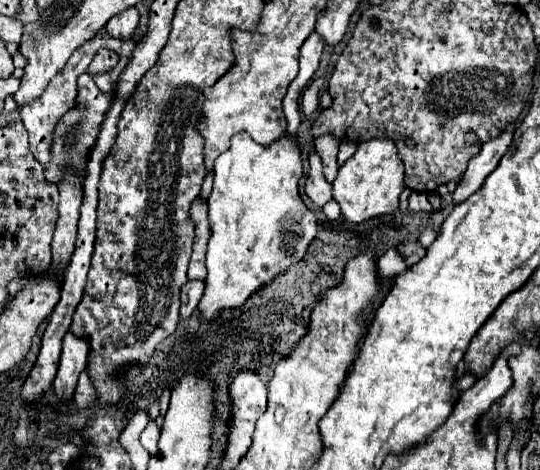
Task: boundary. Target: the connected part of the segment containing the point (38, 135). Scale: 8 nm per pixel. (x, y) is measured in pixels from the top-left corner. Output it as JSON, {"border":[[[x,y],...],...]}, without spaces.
{"border":[[[105,28],[99,30],[99,34],[97,34],[95,38],[87,40],[87,44],[83,44],[81,48],[77,48],[77,52],[73,52],[71,60],[69,60],[69,62],[65,64],[65,68],[63,68],[63,70],[61,70],[61,72],[49,82],[49,86],[45,88],[45,92],[43,92],[37,100],[33,100],[33,102],[25,104],[23,108],[19,108],[19,112],[21,112],[21,120],[23,120],[23,124],[25,124],[27,132],[29,132],[29,150],[31,150],[31,154],[33,154],[41,164],[45,164],[45,160],[49,160],[49,142],[51,142],[53,128],[57,126],[57,120],[59,120],[69,108],[73,108],[73,100],[75,100],[75,96],[77,96],[77,78],[79,78],[81,74],[87,72],[87,68],[89,68],[91,60],[95,58],[97,50],[101,50],[101,48],[109,48],[109,50],[113,50],[113,52],[121,58],[121,68],[115,68],[115,70],[105,72],[105,74],[97,74],[97,76],[95,76],[95,84],[99,86],[99,90],[103,90],[103,92],[111,92],[111,90],[115,88],[115,84],[117,84],[121,72],[125,70],[125,66],[129,64],[129,60],[131,60],[131,56],[133,56],[135,42],[129,40],[129,52],[121,52],[121,46],[123,46],[123,44],[125,44],[123,40],[117,40],[117,38],[107,36]]]}

